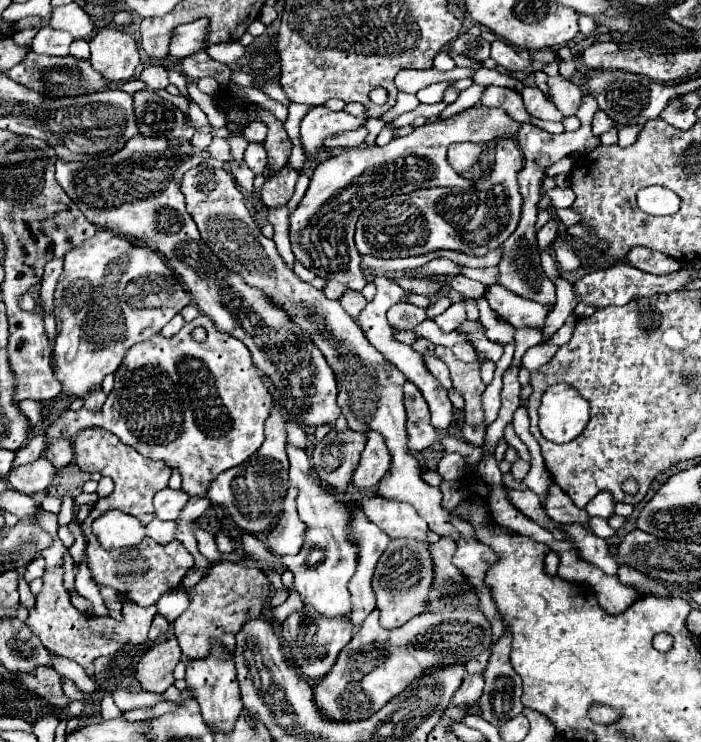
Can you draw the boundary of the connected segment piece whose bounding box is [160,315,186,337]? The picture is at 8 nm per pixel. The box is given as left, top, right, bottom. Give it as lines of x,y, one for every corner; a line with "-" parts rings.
176,315
176,317
172,317
172,321
170,323
166,323
166,327
160,331
160,335
162,337
174,337
182,327
184,327
184,319
182,319
182,315

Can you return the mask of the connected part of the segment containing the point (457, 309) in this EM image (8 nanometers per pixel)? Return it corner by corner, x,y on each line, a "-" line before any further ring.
464,301
454,303
442,315
434,317
434,321
440,325
442,331
456,331
466,321
466,305
464,305

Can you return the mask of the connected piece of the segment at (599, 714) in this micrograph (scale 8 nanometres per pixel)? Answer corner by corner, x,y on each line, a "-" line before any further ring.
594,703
588,717
590,717
594,723
616,723
616,721
620,719
620,715
622,715
622,713
616,711
616,709
612,709
612,707
604,707
604,705

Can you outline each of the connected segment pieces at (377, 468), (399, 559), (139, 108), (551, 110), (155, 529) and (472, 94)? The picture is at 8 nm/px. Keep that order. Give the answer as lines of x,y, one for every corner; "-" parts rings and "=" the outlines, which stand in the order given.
368,431
368,441
362,451
360,465
356,467
350,483
356,489
372,489
384,477
388,467
390,467
390,453
386,451
384,439
378,433
=
428,531
426,541
394,539
382,553
374,573
374,593
380,609
380,625
384,629
398,629
424,611
428,591
434,581
434,563
428,551
428,543
436,543
440,538
438,534
=
140,91
134,95
134,111
142,135
158,135
160,139
192,139
194,135
188,117
152,91
=
524,87
522,89
526,111
536,119
548,119
548,121
562,121
564,115
544,97
544,93
538,87
=
154,519
152,523
146,525
146,535
152,537
156,543
166,545
174,541
174,533
176,533
176,523
174,521
162,521
162,519
=
472,85
472,87
468,87
466,91
462,91
462,97
458,97
456,103
452,103
452,105
448,105
444,109
444,113
440,115
440,119
448,119
448,117
452,117
452,115
456,115
456,113
460,113
460,111
476,105
480,101
480,97
482,97
484,91
486,91
486,85

